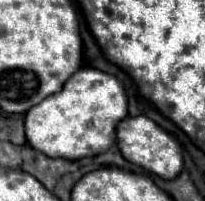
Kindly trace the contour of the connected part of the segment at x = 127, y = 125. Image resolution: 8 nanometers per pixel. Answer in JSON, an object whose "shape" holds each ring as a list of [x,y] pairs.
{"shape":[[[145,115],[139,117],[125,117],[121,125],[117,125],[117,145],[123,153],[123,157],[145,171],[159,175],[163,179],[175,179],[183,169],[183,157],[181,157],[181,145],[165,133],[155,121],[151,121]]]}

